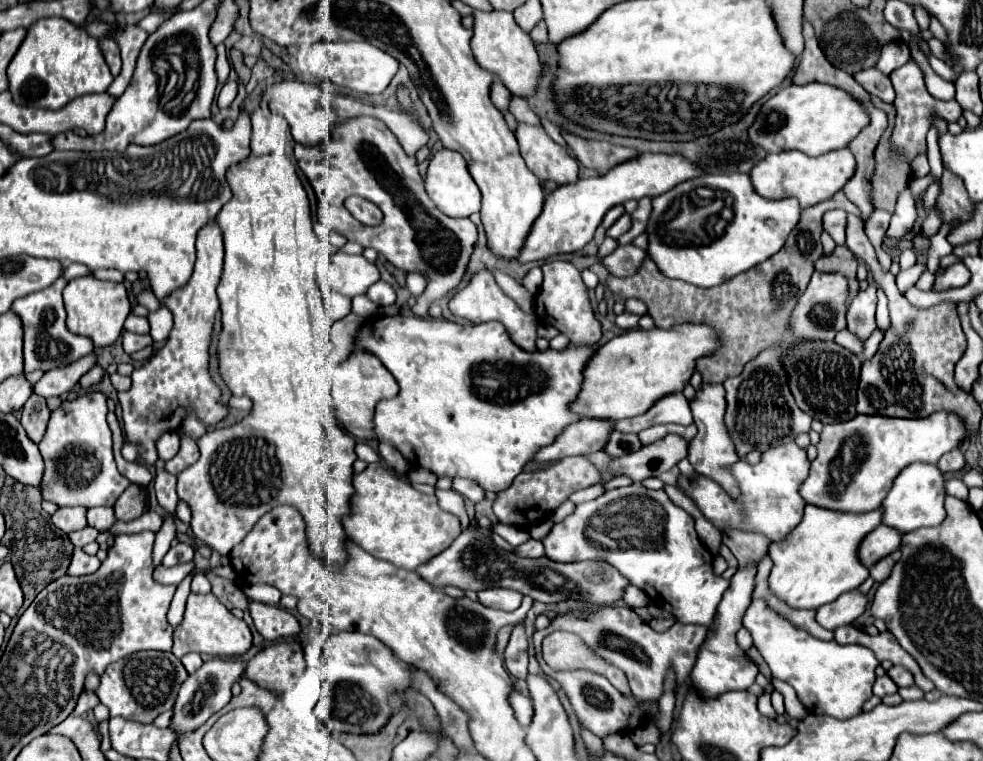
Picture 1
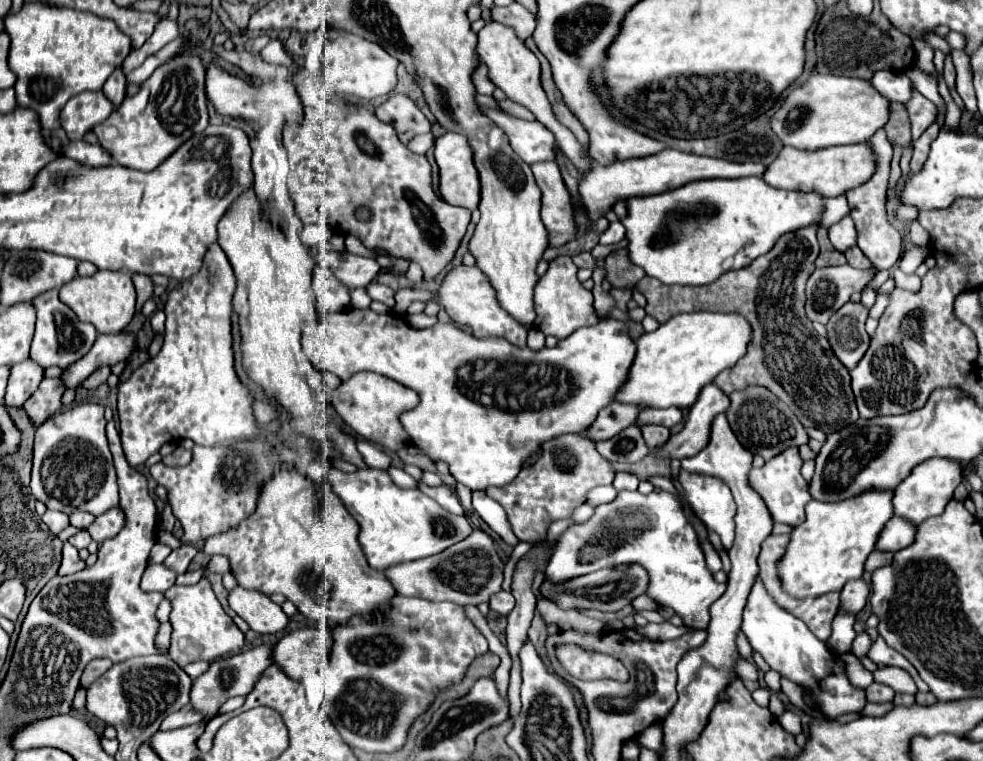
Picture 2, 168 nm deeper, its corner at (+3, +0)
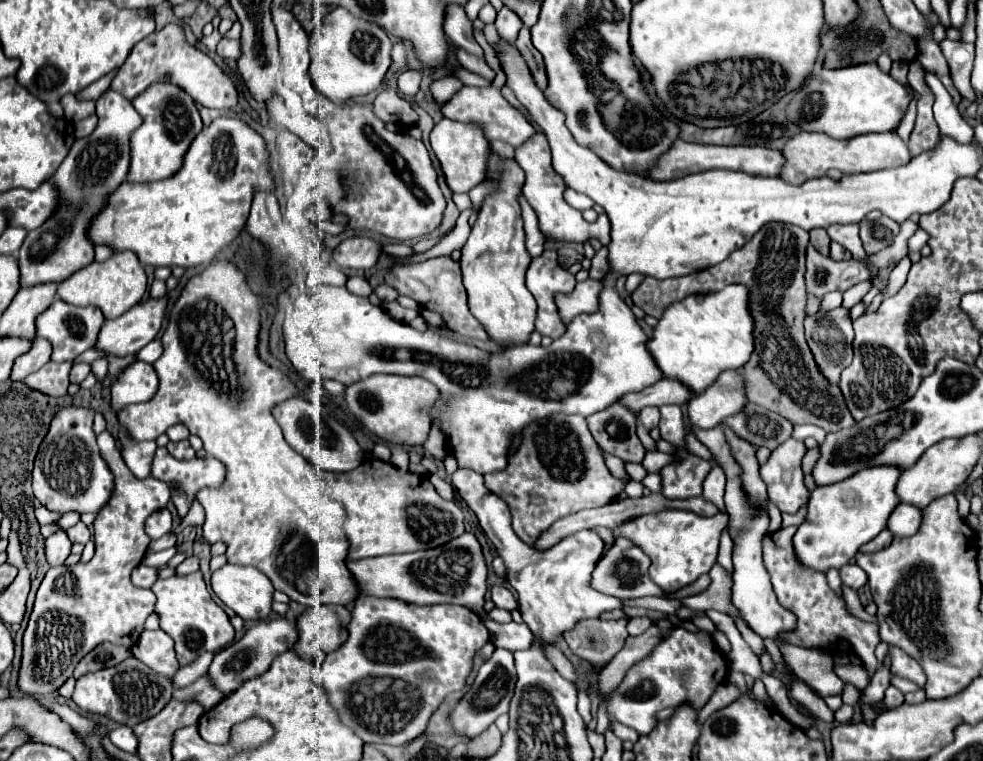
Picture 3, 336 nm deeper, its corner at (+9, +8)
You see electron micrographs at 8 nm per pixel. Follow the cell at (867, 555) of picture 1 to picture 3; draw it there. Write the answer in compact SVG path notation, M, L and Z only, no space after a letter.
M901 503L895 507L895 511L889 515L889 523L887 529L895 535L895 537L911 537L919 531L923 519L923 511L915 509L915 505L907 505Z

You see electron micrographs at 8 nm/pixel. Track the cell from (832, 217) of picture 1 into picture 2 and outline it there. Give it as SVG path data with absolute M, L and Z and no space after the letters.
M845 215L839 223L831 225L829 239L831 239L833 247L839 251L847 251L849 247L857 245L857 233L855 233L855 225L853 225L851 215Z

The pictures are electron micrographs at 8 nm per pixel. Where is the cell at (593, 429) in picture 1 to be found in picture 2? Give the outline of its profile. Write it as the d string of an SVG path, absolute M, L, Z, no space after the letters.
M609 403L605 409L601 409L601 413L593 421L593 425L587 429L587 437L593 443L607 441L609 437L615 437L621 429L635 423L639 411L641 411L641 407L635 407L635 405Z

